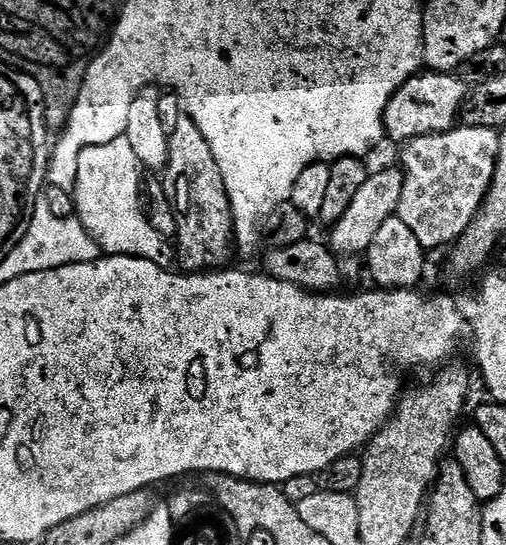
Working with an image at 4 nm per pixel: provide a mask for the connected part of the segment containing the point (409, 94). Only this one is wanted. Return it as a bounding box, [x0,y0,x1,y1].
[383,71,469,143]

